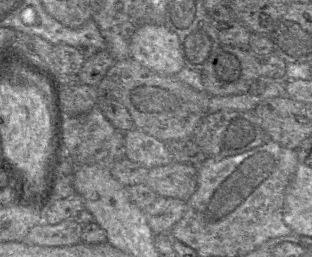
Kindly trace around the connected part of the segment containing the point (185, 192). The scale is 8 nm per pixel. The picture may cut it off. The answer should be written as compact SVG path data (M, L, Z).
M174 162L150 169L146 184L159 197L187 202L198 188L198 167Z

